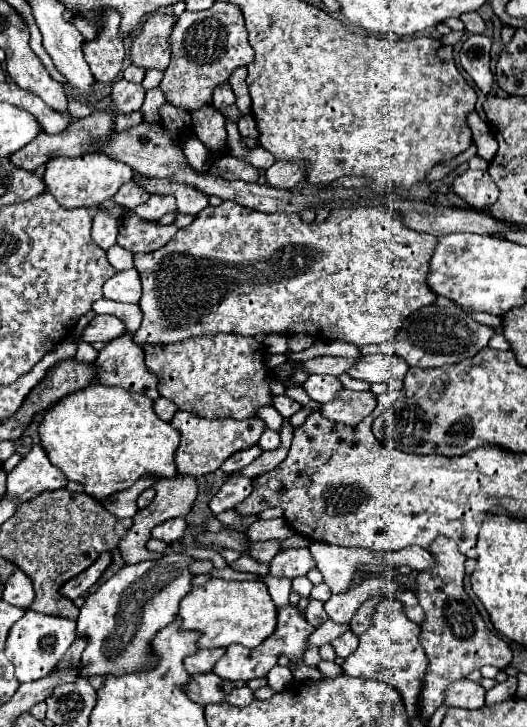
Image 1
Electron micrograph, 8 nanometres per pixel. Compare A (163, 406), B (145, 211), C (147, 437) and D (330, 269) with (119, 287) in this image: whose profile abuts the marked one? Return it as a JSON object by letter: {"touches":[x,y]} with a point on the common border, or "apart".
{"A":"apart","B":"apart","C":"apart","D":{"touches":[140,283]}}

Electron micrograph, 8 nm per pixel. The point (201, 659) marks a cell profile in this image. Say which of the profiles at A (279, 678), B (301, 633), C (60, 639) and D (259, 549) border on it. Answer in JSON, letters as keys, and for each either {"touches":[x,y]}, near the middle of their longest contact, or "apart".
{"A":"apart","B":{"touches":[218,660]},"C":"apart","D":"apart"}

